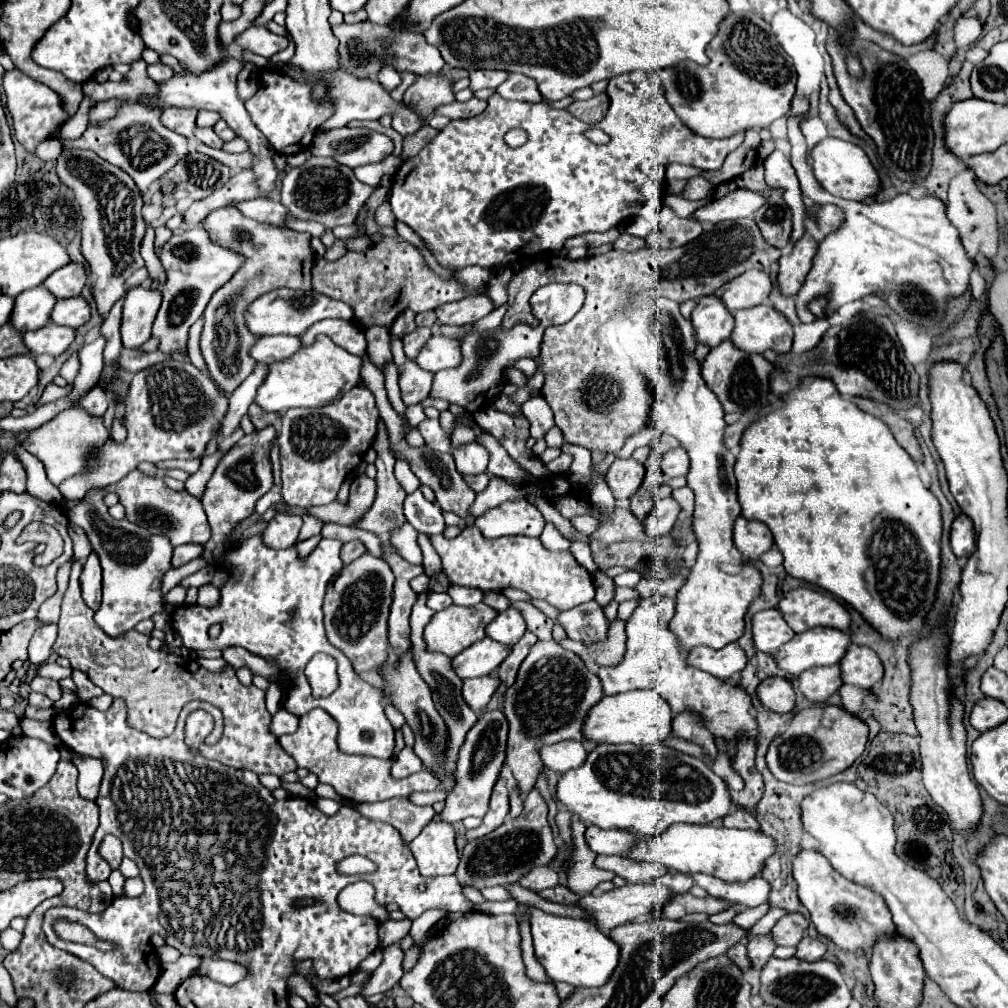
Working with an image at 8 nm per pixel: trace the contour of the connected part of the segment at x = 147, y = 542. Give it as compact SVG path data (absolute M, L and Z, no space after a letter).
M90 490L84 500L72 508L70 520L86 530L104 572L102 604L96 610L94 620L108 636L120 636L132 630L140 620L152 618L162 610L160 584L164 572L170 570L174 548L166 536L154 536L146 528L134 526L128 520L114 520L102 498L102 490Z

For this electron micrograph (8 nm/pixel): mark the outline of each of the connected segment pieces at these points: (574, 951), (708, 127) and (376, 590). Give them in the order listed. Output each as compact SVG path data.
M531 907L530 926L536 958L552 980L568 982L576 988L600 988L610 980L612 972L616 970L616 964L620 960L620 948L608 934L600 932L594 924L574 918L552 916Z
M728 14L728 18L720 26L718 36L708 44L706 54L710 58L708 66L698 66L696 62L680 62L674 68L666 68L658 74L648 74L648 78L658 78L660 84L666 88L668 104L680 116L684 126L704 138L728 138L750 128L768 128L776 118L786 116L786 112L790 110L790 100L794 96L796 70L792 58L782 50L776 34L760 16L746 14L744 18L742 14Z
M364 554L362 558L354 560L350 566L344 566L342 572L334 582L330 582L324 598L324 626L328 640L340 648L350 662L354 664L356 672L380 672L380 668L388 660L388 614L392 604L392 588L394 588L394 574L390 566L372 554Z

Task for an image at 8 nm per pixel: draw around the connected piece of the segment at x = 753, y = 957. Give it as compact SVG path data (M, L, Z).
M770 934L766 936L756 936L754 940L750 940L746 944L746 950L748 950L748 960L750 960L750 971L760 972L764 968L764 964L768 962L768 958L772 956L776 944L772 942Z

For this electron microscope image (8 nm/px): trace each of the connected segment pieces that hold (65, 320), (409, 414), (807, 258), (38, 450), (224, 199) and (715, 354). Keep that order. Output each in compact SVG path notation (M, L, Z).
M82 296L58 300L52 310L52 322L60 326L70 326L70 328L78 328L86 324L90 316L92 316L90 304Z
M416 404L416 406L406 408L406 420L408 420L412 426L418 426L422 420L426 420L422 406L420 406L420 404Z
M804 234L798 242L792 244L790 252L782 254L780 258L780 270L778 270L778 286L784 296L796 296L802 288L806 274L812 268L812 258L816 256L818 242Z
M70 408L62 414L58 414L54 420L50 420L48 424L44 424L42 428L30 432L26 436L26 440L22 442L22 446L36 456L48 474L48 480L58 486L62 480L80 474L84 470L86 458L90 452L94 452L96 448L100 448L106 440L110 438L110 432L104 426L104 420L100 416L92 416L88 412L84 412L84 408Z
M240 170L236 176L232 176L228 180L228 184L224 184L220 190L212 192L212 196L204 198L204 214L184 214L186 222L190 224L200 224L210 212L214 212L216 208L222 206L232 206L244 200L252 200L258 198L258 188L254 184L254 174L250 170Z
M730 338L712 348L702 362L702 378L708 384L708 388L718 396L724 410L748 416L756 416L768 406L772 370L774 366L762 354L748 354L736 348Z

